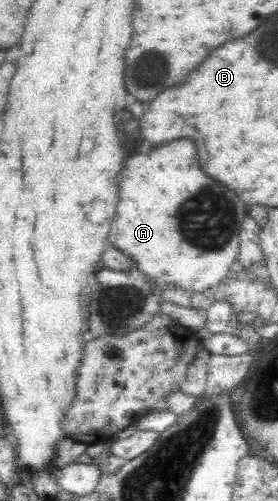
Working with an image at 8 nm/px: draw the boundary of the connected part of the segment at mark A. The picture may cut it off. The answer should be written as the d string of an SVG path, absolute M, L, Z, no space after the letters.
M172 141L172 143L168 143L168 145L162 145L162 147L158 147L156 151L152 151L150 155L140 155L140 151L138 150L138 155L134 155L134 157L130 157L126 163L124 163L124 167L122 167L122 171L120 171L120 187L117 193L117 203L116 203L116 213L114 221L112 221L110 235L108 235L108 241L110 241L110 245L112 245L112 248L117 249L120 251L120 253L123 253L124 255L127 255L131 262L133 263L133 268L138 270L144 277L146 277L152 284L157 286L157 288L164 292L168 287L172 286L172 289L184 289L184 291L189 291L192 293L202 293L202 291L206 291L206 289L210 289L212 285L216 285L216 283L219 283L231 272L231 267L234 265L234 262L237 261L237 257L239 254L239 247L240 247L240 238L239 238L239 231L241 223L246 219L248 216L248 207L244 207L244 203L230 191L230 189L224 189L222 185L218 185L216 181L212 181L212 179L208 179L200 169L198 169L198 161L196 161L196 149L194 149L194 145L190 143L190 141Z

